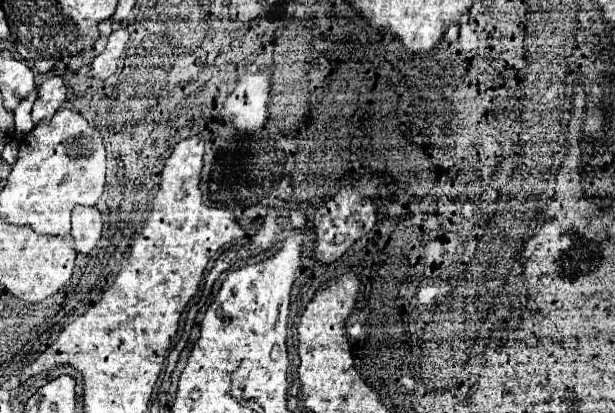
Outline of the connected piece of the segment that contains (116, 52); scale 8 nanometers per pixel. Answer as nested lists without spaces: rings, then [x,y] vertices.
[[[126,27],[114,29],[104,51],[90,63],[90,77],[108,79],[110,75],[114,75],[116,67],[120,67],[120,57],[126,51],[128,39],[130,39],[130,31]]]

